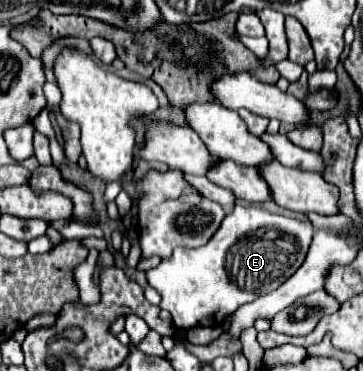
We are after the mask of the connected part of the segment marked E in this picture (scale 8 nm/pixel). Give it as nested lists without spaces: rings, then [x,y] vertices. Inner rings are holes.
[[[236,205],[230,215],[224,217],[220,229],[212,235],[210,243],[196,249],[178,247],[170,259],[162,261],[158,267],[146,271],[146,281],[152,289],[156,289],[162,297],[160,307],[172,315],[176,329],[192,329],[192,327],[220,327],[224,319],[236,311],[240,305],[256,299],[262,293],[268,293],[280,287],[286,279],[290,279],[296,269],[304,263],[310,241],[314,235],[314,227],[310,221],[298,221],[292,217],[272,215],[262,207],[240,207]]]

